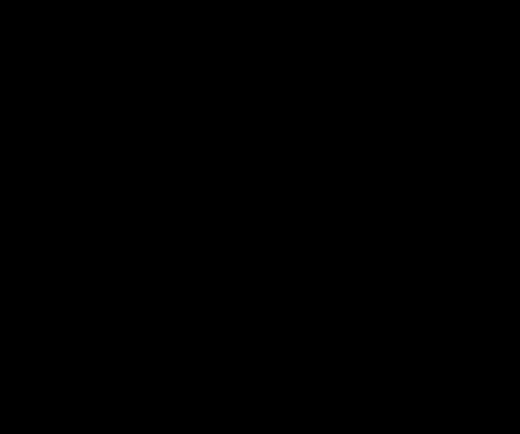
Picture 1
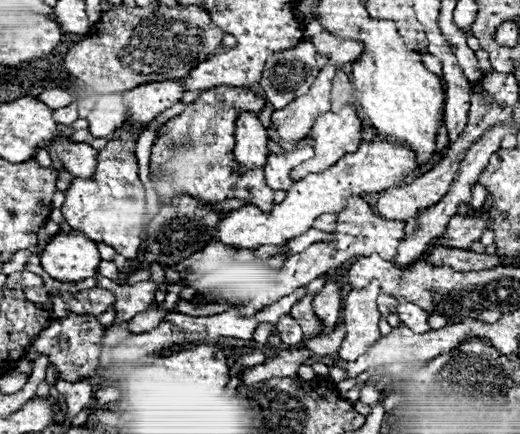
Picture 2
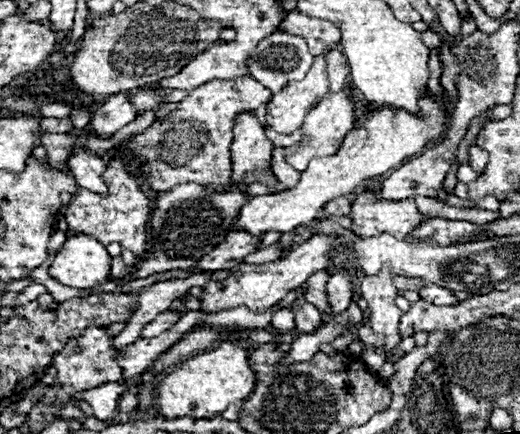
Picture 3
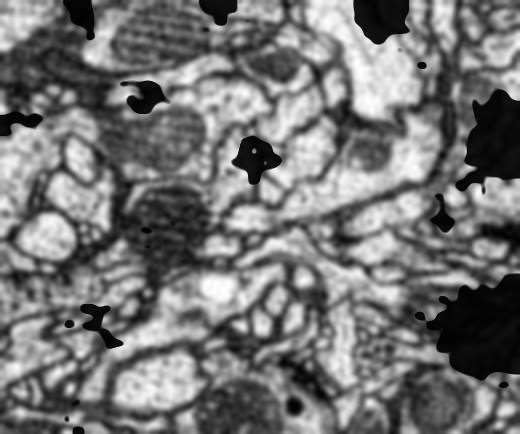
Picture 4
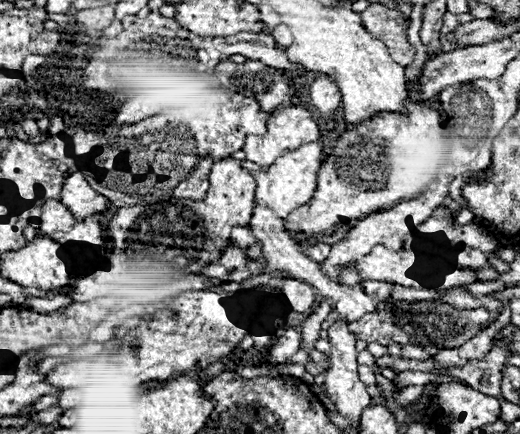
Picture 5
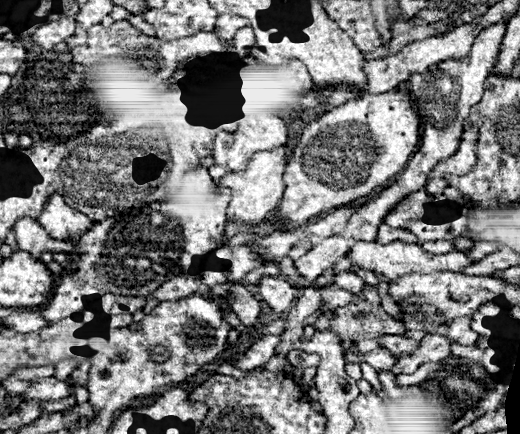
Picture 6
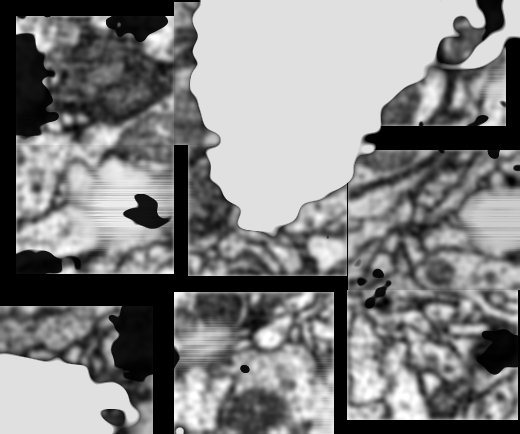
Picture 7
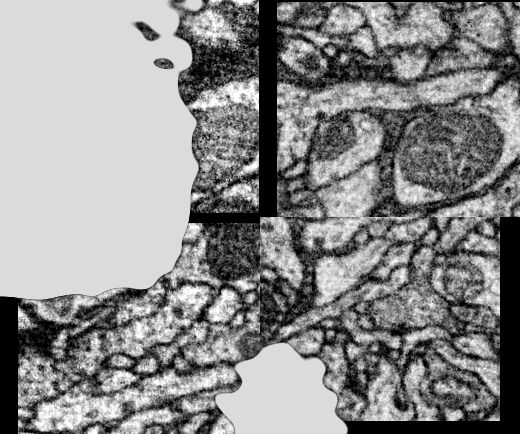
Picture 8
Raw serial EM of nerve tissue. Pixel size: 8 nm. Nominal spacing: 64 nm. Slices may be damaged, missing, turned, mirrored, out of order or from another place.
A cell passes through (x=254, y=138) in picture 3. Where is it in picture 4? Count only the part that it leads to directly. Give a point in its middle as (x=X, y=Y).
(x=158, y=219)

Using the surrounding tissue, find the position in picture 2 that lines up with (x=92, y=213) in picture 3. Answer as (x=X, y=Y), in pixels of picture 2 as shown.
(x=84, y=206)

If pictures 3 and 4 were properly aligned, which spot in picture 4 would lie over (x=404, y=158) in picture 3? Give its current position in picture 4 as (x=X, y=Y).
(x=388, y=189)

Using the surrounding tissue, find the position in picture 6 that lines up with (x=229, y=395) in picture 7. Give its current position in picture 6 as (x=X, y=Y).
(x=208, y=423)

